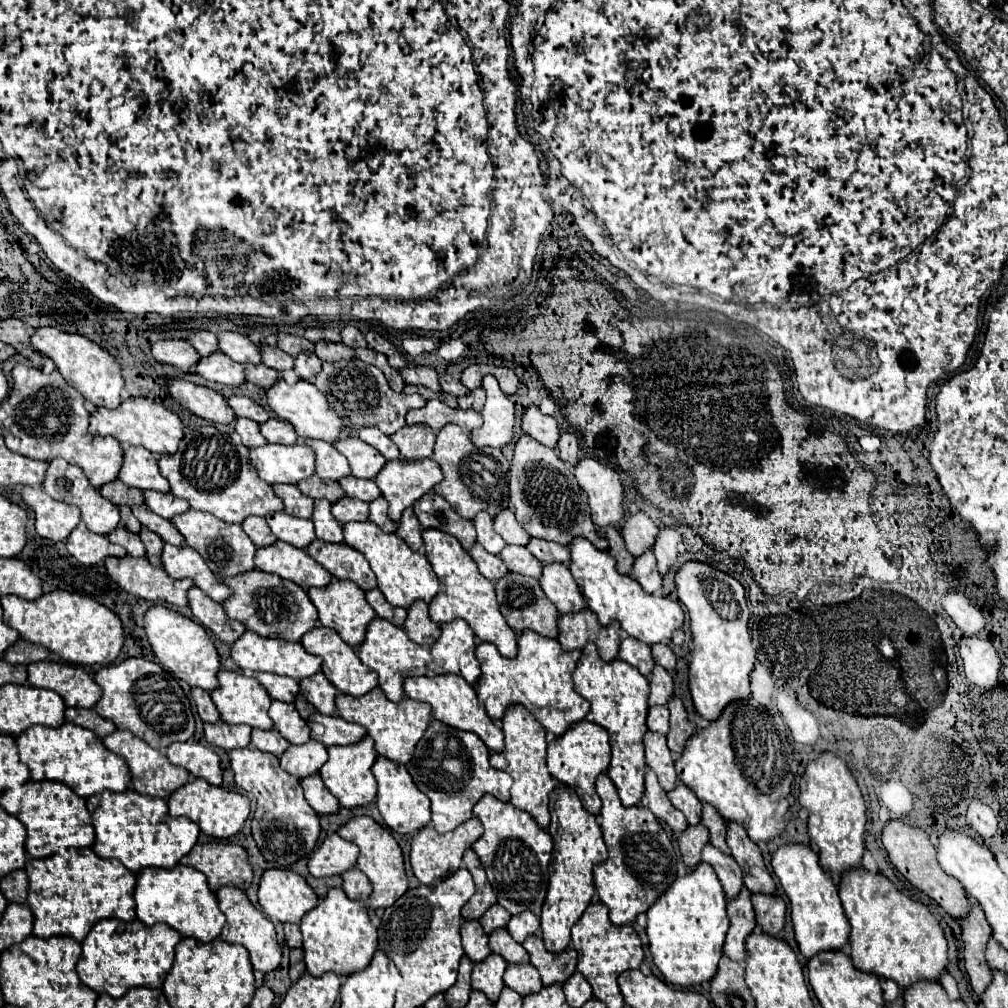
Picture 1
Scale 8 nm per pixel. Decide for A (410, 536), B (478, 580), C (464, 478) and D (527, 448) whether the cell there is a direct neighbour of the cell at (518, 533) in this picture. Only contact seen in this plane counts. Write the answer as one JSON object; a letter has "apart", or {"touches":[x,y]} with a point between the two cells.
{"A":"apart","B":"apart","C":{"touches":[501,511]},"D":{"touches":[520,523]}}

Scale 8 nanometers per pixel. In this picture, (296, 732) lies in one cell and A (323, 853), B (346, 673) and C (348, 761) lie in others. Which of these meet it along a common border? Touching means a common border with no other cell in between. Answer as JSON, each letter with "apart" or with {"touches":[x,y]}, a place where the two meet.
{"A":"apart","B":"apart","C":"apart"}

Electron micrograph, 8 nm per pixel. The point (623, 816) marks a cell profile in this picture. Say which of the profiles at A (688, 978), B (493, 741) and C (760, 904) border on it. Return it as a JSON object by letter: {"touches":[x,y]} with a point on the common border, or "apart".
{"A":{"touches":[662,894]},"B":"apart","C":"apart"}

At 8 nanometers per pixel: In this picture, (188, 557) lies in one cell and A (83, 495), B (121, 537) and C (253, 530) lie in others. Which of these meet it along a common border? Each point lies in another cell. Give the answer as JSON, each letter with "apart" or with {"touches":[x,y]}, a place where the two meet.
{"A":"apart","B":"apart","C":"apart"}

